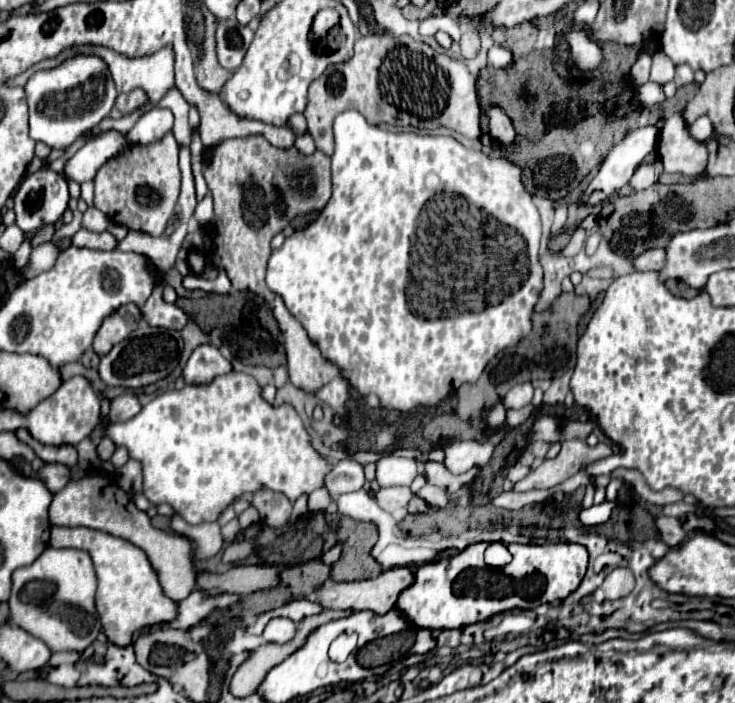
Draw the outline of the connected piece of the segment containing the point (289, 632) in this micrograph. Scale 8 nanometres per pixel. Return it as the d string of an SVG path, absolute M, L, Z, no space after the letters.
M277 617L277 619L271 619L263 631L263 637L265 641L269 643L287 643L295 637L295 631L297 631L297 623L291 621L291 619L285 619L285 617Z

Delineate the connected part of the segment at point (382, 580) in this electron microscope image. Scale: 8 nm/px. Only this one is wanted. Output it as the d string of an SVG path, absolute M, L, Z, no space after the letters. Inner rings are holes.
M393 567L385 573L381 573L375 579L365 579L365 581L351 581L351 583L339 583L339 581L325 581L311 599L321 603L323 607L333 607L333 609L353 609L353 611L375 611L379 615L385 615L399 599L399 595L415 581L415 573L411 567Z

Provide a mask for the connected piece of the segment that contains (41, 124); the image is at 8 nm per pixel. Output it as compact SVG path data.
M73 57L51 71L39 71L27 81L25 93L29 103L29 137L53 149L69 147L83 131L97 127L117 99L113 79L99 57Z

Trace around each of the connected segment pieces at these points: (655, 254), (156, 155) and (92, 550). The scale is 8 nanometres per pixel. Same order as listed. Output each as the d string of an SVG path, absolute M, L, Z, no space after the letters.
M663 249L645 251L643 255L639 255L639 259L633 259L637 271L661 271L665 267L665 261L667 257Z
M169 131L163 139L147 145L127 145L127 149L109 159L95 175L95 207L101 209L113 223L159 237L177 205L181 171L177 165L179 145Z
M51 527L49 545L85 549L91 555L99 581L95 597L97 613L101 617L103 633L109 643L127 647L131 645L131 637L135 631L143 627L171 623L177 617L177 603L163 593L159 577L151 567L145 551L135 547L133 543L87 527Z

